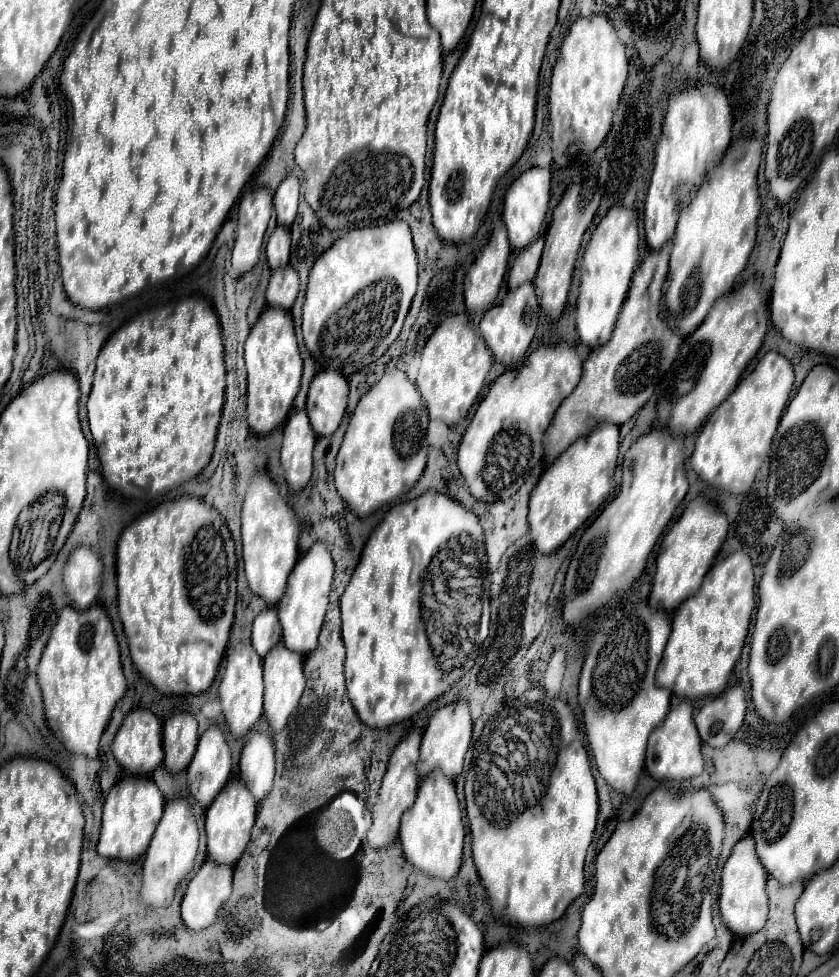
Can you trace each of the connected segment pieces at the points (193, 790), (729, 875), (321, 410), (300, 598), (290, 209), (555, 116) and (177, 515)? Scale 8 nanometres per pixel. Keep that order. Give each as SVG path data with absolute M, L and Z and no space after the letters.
M212 725L198 743L192 763L188 765L188 789L200 807L210 807L214 797L226 785L232 771L230 747L220 727Z
M746 835L744 839L740 839L734 845L730 857L726 859L726 863L722 867L722 887L720 887L718 905L720 905L722 921L734 935L746 937L764 927L766 917L768 917L768 895L764 891L766 881L768 881L768 873L760 865L760 859L756 857L752 837Z
M320 371L310 383L306 403L306 413L318 437L330 437L338 429L346 413L346 405L348 405L346 377L332 371Z
M316 543L308 553L304 553L298 559L296 567L290 573L288 589L276 607L278 617L280 617L280 625L284 631L282 641L288 649L292 649L300 655L308 655L310 651L314 651L318 647L318 635L320 635L326 607L328 607L332 575L334 575L334 565L332 565L332 557L328 553L328 547L324 543Z
M286 177L278 185L274 193L274 209L278 215L278 225L286 229L292 227L298 211L298 195L300 195L300 181L296 177Z
M604 15L580 17L572 23L566 35L550 81L550 125L552 125L552 155L558 167L566 167L580 155L592 155L606 139L614 111L628 77L626 47L620 41L616 27Z
M184 495L141 514L118 541L118 613L130 647L130 657L146 681L166 695L206 691L224 657L236 603L236 553L222 515L202 499Z

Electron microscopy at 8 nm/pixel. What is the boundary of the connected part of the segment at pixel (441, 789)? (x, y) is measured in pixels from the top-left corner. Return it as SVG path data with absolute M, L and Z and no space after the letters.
M438 769L436 773L430 773L426 779L422 779L416 803L408 811L404 811L400 825L400 843L406 859L426 875L446 881L458 875L464 847L462 811L454 781L444 777L444 773L440 773Z

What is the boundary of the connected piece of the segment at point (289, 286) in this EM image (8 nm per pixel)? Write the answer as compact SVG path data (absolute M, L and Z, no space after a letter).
M290 265L272 271L266 289L266 303L270 307L280 307L290 311L296 301L296 295L298 295L298 273Z

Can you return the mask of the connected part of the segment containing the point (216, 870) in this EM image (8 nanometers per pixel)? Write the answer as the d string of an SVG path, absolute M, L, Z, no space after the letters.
M214 861L200 867L182 899L182 921L188 929L204 931L218 919L232 893L232 873L230 865L216 865Z

